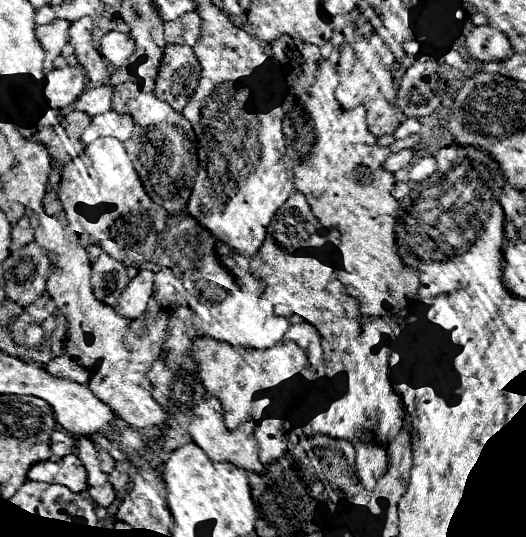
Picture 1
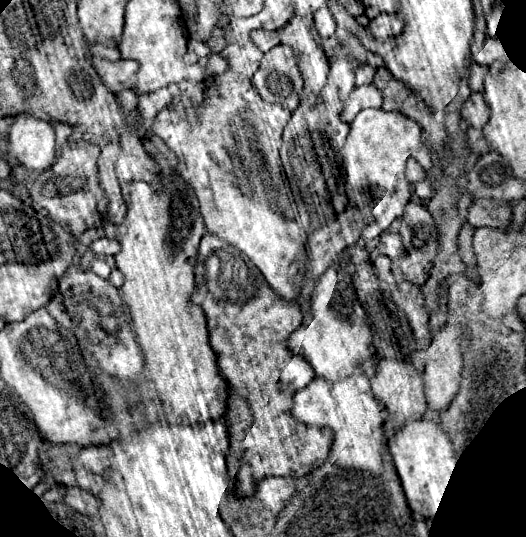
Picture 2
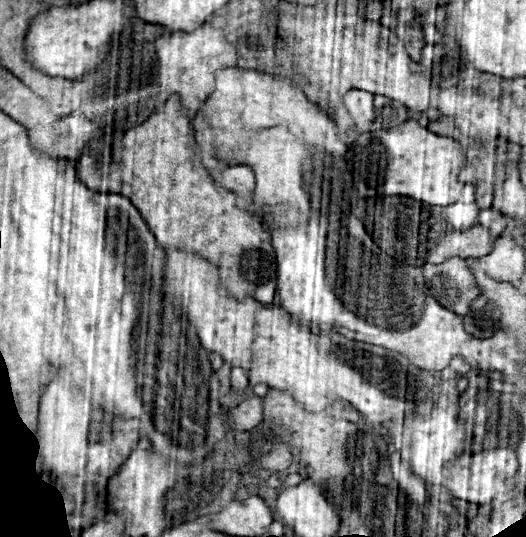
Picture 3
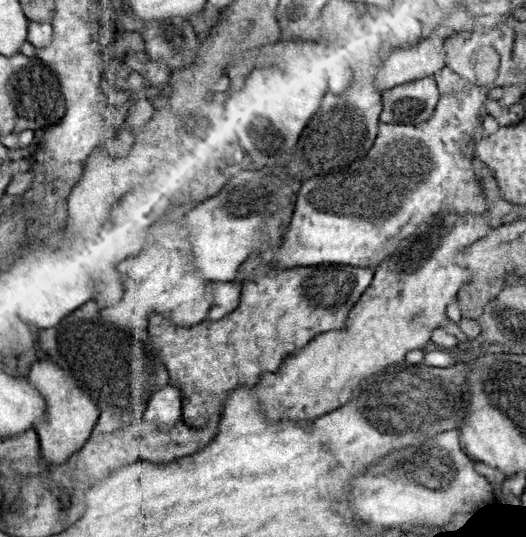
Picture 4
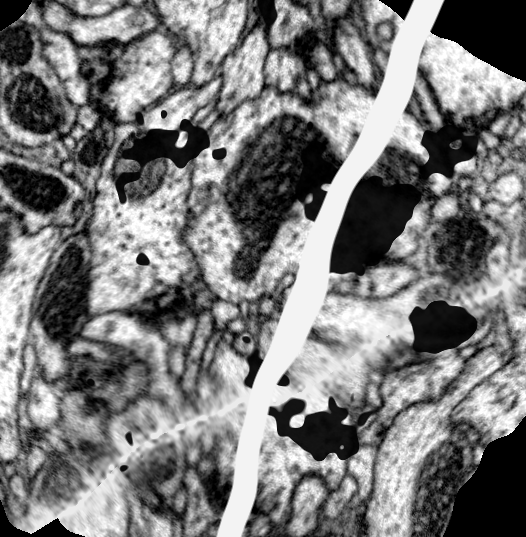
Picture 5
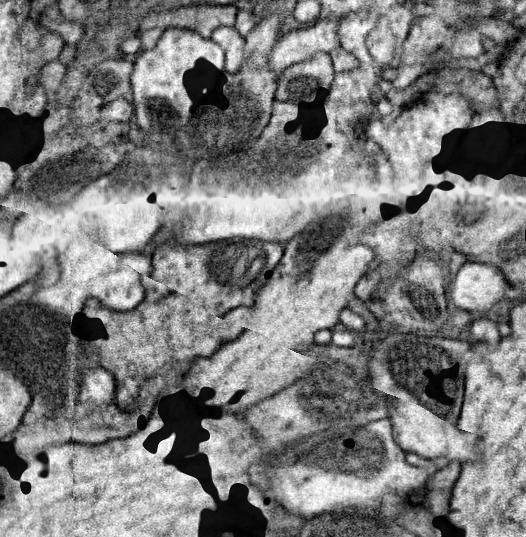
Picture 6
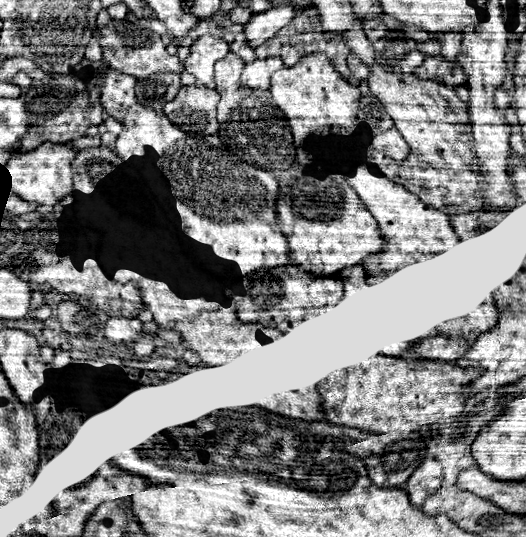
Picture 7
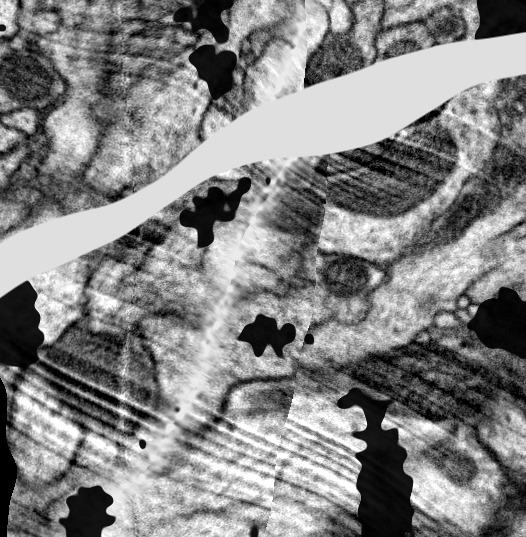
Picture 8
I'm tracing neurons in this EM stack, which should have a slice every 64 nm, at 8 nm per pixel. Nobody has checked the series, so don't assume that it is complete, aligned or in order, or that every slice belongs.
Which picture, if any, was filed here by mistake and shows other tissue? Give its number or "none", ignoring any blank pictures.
5

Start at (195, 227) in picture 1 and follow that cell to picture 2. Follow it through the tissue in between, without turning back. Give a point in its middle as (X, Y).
(334, 340)

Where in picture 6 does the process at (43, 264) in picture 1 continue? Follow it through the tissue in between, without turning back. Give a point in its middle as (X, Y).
(85, 0)

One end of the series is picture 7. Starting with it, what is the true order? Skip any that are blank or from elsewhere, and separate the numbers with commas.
7, 3, 8, 1, 4, 6, 2

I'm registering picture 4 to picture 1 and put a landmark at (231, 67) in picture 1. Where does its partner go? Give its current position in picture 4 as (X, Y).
(444, 140)

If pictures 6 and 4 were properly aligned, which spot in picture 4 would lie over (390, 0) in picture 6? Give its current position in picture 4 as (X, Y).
(493, 19)

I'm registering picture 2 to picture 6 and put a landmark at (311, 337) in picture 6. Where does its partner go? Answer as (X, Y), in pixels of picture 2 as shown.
(126, 285)

